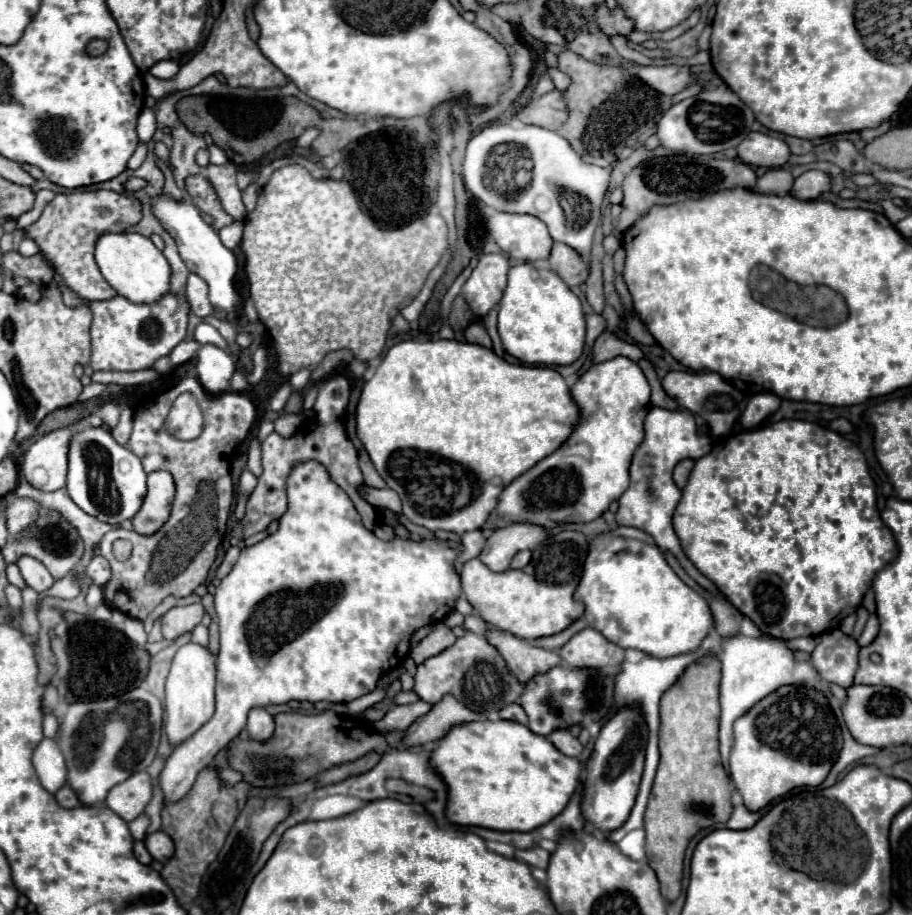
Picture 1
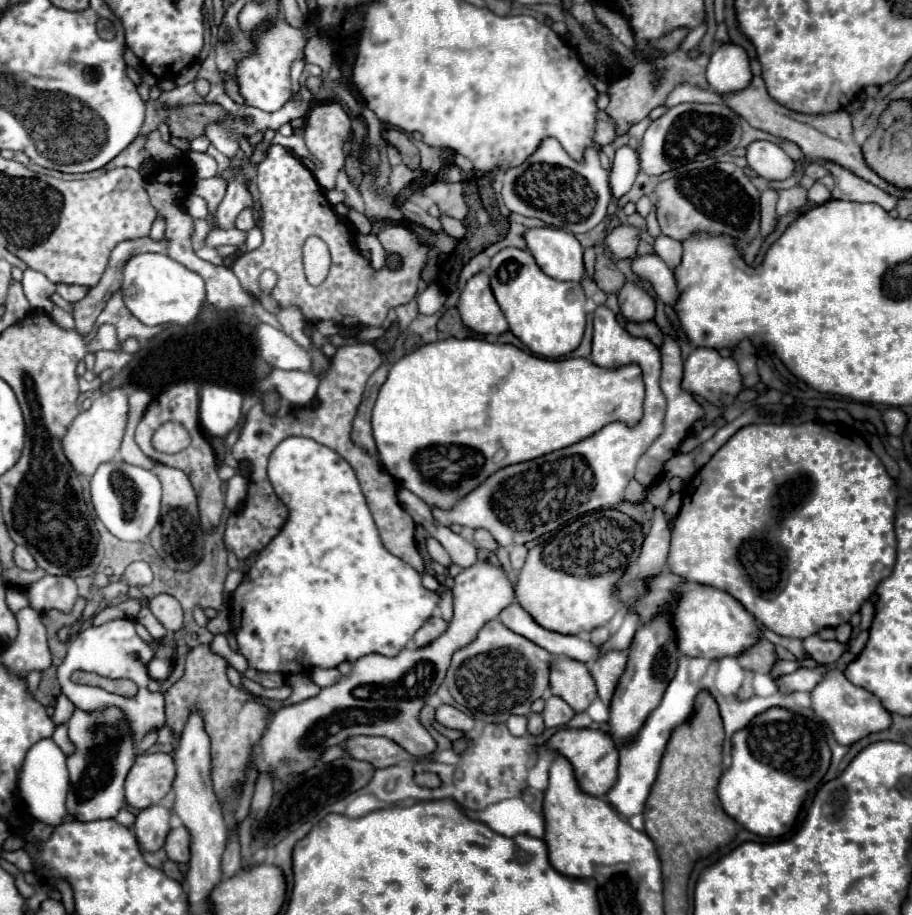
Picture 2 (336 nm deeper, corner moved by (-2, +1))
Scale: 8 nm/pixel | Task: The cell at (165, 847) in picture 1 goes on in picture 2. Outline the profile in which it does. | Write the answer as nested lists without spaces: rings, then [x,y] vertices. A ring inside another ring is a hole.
[[[178,827],[178,829],[172,829],[166,837],[166,853],[168,853],[168,859],[174,861],[174,863],[188,863],[190,859],[190,835],[184,827]]]

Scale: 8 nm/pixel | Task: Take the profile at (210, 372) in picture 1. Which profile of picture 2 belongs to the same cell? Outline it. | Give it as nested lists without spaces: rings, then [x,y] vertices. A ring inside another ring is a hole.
[[[224,385],[200,387],[200,423],[208,435],[226,437],[242,415],[242,393]]]

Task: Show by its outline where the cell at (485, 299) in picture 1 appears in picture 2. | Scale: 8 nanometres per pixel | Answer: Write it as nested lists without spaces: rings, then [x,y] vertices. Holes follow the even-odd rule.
[[[484,271],[468,279],[458,301],[458,311],[460,311],[462,323],[478,333],[500,335],[508,329],[504,313],[496,305],[488,275]]]

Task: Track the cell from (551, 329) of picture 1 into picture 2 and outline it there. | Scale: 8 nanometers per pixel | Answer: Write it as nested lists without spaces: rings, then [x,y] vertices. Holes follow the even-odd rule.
[[[502,249],[500,253],[496,253],[492,257],[490,267],[486,269],[486,273],[490,275],[490,285],[494,291],[494,297],[510,325],[510,331],[534,353],[546,359],[558,359],[564,357],[568,353],[572,353],[584,335],[584,327],[586,327],[586,311],[584,311],[584,289],[580,283],[576,281],[558,281],[552,279],[548,275],[542,273],[542,269],[536,265],[534,257],[524,251],[524,249]]]

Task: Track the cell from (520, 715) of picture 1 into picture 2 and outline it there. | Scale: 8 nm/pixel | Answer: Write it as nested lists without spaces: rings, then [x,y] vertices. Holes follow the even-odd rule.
[[[512,715],[512,717],[508,717],[508,721],[506,721],[506,727],[508,727],[508,731],[510,731],[514,737],[526,735],[526,725],[528,725],[528,719],[522,717],[522,715]]]

